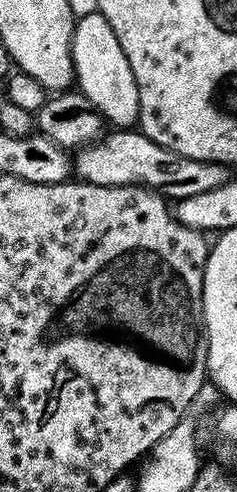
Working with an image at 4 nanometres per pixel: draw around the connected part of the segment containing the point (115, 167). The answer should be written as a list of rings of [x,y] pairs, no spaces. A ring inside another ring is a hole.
[[[116,129],[113,135],[105,134],[95,145],[81,150],[74,159],[74,171],[85,183],[99,187],[131,187],[151,185],[161,192],[176,191],[190,167],[189,160],[181,159],[173,151],[151,143],[139,130]]]

